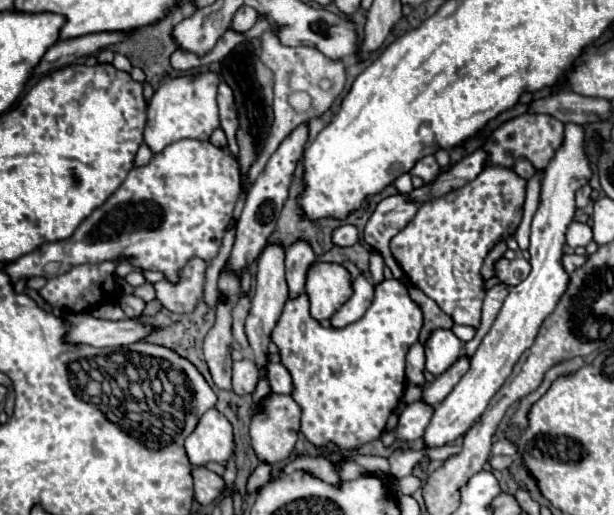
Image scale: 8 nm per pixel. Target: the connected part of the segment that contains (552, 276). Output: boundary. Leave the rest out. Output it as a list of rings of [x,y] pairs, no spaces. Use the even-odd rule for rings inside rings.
[[[568,122],[564,128],[564,140],[560,148],[556,150],[554,158],[544,170],[542,178],[542,194],[540,194],[540,206],[532,220],[530,230],[530,274],[510,288],[510,294],[506,296],[490,332],[484,336],[482,344],[478,346],[476,354],[470,358],[470,368],[462,376],[462,380],[454,386],[454,390],[434,408],[434,414],[430,418],[430,424],[424,432],[424,450],[440,448],[456,438],[464,436],[468,428],[482,416],[486,410],[490,398],[498,392],[498,388],[504,384],[504,380],[510,376],[514,364],[522,356],[526,348],[534,342],[534,336],[538,334],[538,328],[542,320],[556,308],[562,294],[568,288],[570,276],[562,266],[562,254],[564,254],[564,242],[566,242],[566,230],[574,220],[576,214],[576,202],[574,194],[578,188],[588,184],[592,178],[590,160],[586,154],[586,138],[584,138],[584,126]]]

